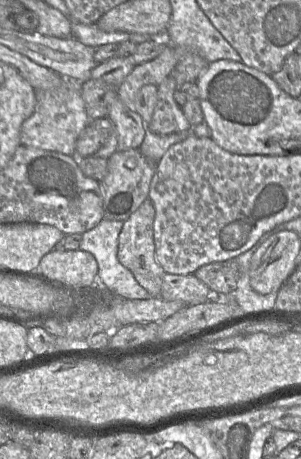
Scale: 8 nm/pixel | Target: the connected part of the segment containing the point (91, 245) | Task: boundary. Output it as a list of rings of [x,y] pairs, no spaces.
[[[102,219],[97,226],[81,235],[79,249],[91,253],[98,264],[98,281],[126,299],[148,299],[150,294],[134,278],[130,270],[124,267],[117,258],[118,237],[124,221]]]

